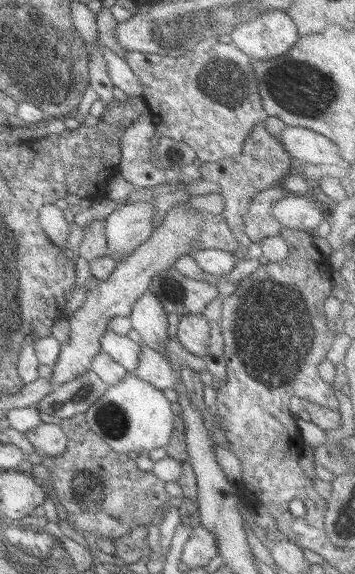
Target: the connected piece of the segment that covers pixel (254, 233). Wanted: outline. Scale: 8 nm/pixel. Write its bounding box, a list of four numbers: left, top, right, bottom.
[243,187,284,243]

